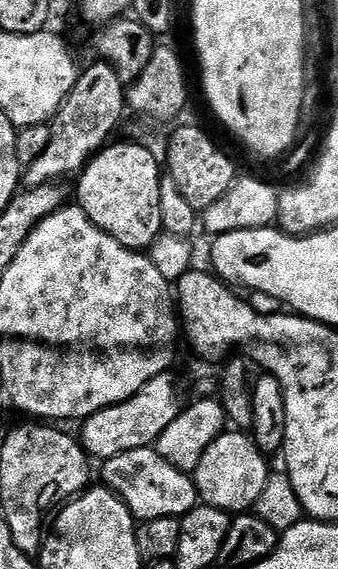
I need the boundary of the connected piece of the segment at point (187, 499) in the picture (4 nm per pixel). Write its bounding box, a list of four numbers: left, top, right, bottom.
[100,448,198,521]

